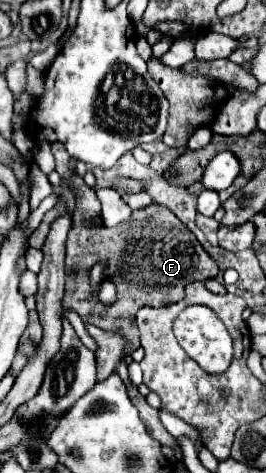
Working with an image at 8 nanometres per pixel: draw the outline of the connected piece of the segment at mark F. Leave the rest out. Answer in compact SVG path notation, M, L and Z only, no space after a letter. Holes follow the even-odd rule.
M53 144L53 156L55 156L55 170L67 178L69 186L77 194L77 208L73 212L73 226L67 236L67 260L65 270L69 278L69 270L73 266L81 268L81 278L77 282L65 284L65 298L63 308L75 310L85 324L87 332L95 338L99 350L97 350L97 380L105 380L117 364L125 358L125 352L131 354L135 348L139 348L139 334L135 326L135 312L141 306L165 306L169 302L177 302L183 298L183 286L187 286L193 280L207 280L215 278L219 274L217 262L205 252L205 248L199 244L195 234L169 210L157 210L157 204L151 204L147 208L141 208L141 214L133 214L129 222L123 222L121 226L107 228L107 226L87 226L87 222L97 220L99 202L95 196L95 190L89 188L83 178L69 172L69 152L63 144ZM97 260L109 260L109 266L105 270L105 276L113 274L117 278L117 306L105 310L101 302L97 302L97 290L91 292L89 286L89 268ZM95 326L99 328L95 328ZM105 330L121 330L121 332L105 332ZM129 338L129 350L125 350Z

